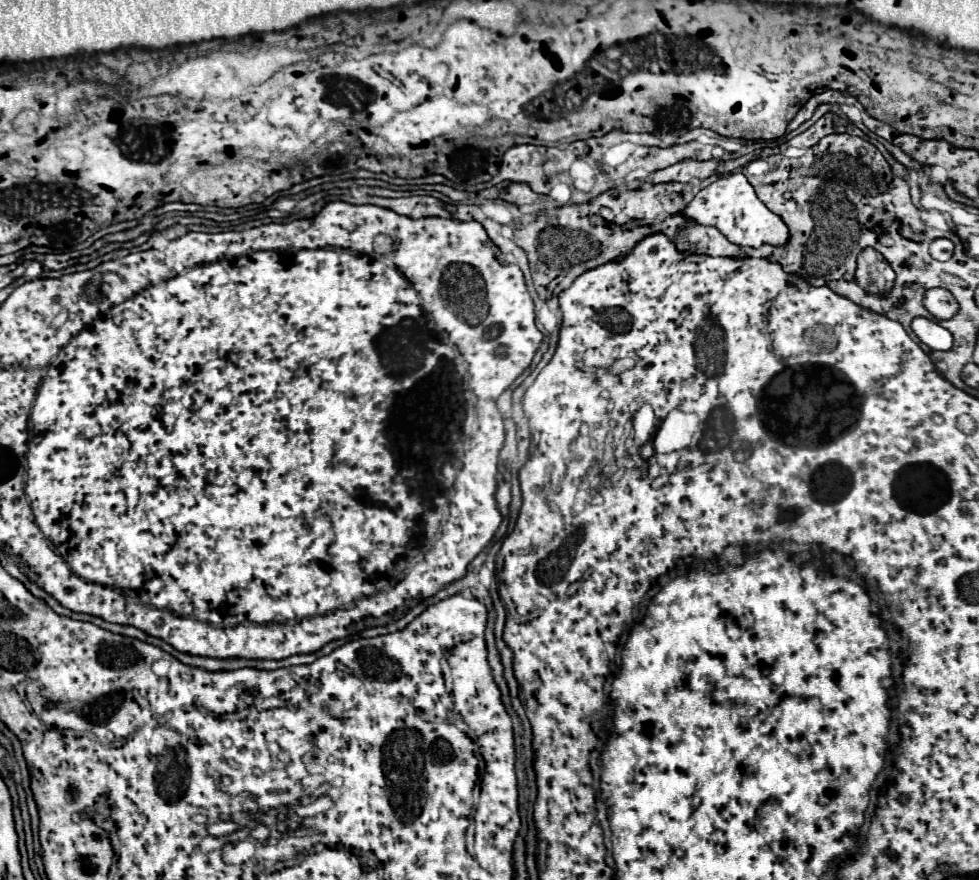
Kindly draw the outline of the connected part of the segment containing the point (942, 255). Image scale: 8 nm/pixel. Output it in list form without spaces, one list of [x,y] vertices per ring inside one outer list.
[[[939,238],[935,242],[931,242],[931,256],[935,260],[949,260],[953,256],[953,248],[955,244],[947,238]]]

